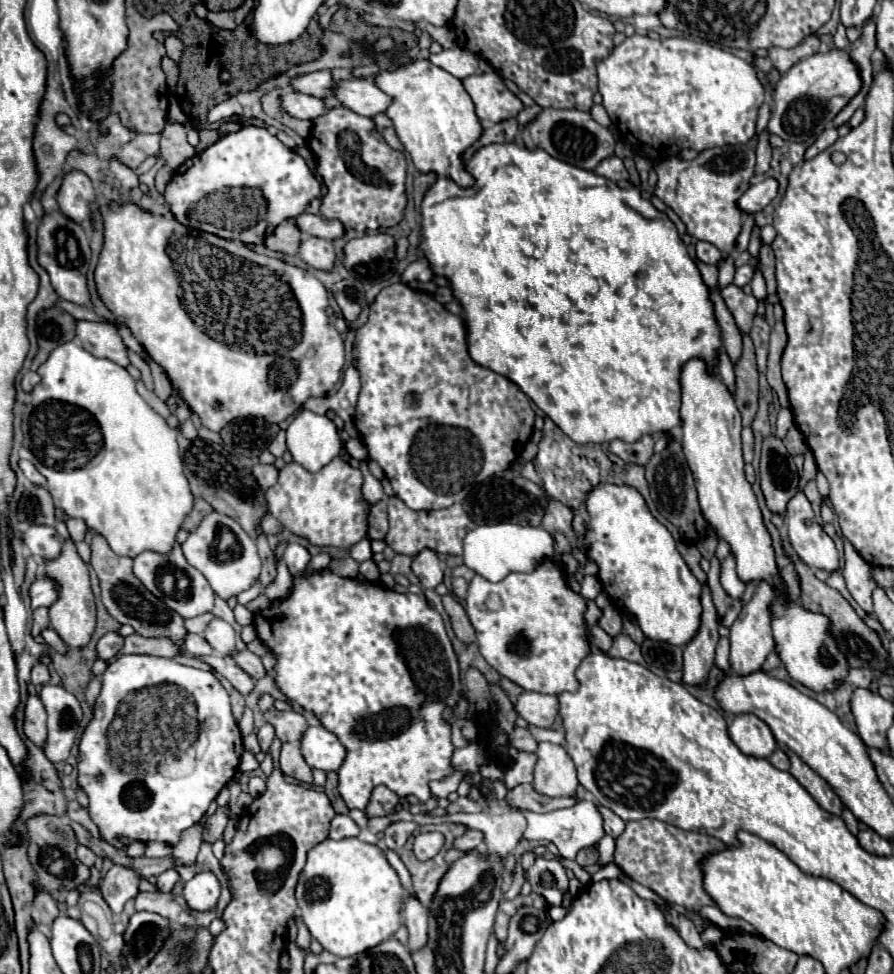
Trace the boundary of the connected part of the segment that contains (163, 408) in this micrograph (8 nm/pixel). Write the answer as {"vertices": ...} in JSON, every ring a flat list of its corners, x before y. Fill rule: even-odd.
{"vertices":[[137,381,137,391,139,391,139,395,141,395,141,397,143,397,143,399,145,399,145,401,147,401,147,403,149,403,161,417,165,417,165,419,169,417,169,407,167,407,167,405,153,393,153,391,145,389,141,381]]}

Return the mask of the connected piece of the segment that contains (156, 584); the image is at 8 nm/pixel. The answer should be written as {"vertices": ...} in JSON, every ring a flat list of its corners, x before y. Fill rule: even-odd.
{"vertices":[[175,545,175,549,173,549,171,555,159,555,159,553,153,553,153,551,145,551,143,555,135,557,135,561,133,561,133,571,135,571,137,579,139,579,157,599,161,599,167,607,171,607,171,609,173,609,175,613,179,613,183,619,191,619,191,617,197,617,197,615,207,613,207,611,213,609,213,599,215,599,213,589,209,587,207,579,205,579,195,567,191,567,191,565,187,563,187,559,185,559,185,555,183,555,183,551,181,551,179,545],[165,575,169,575,169,577,175,579,173,589,171,589,169,593,163,591,163,587,161,587,161,581,163,581]]}

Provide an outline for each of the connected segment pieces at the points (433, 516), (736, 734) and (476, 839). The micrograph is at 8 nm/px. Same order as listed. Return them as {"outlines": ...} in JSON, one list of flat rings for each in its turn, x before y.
{"outlines":[[[389,497,389,531,385,537,385,543,395,551,403,555,417,555,421,549,429,547,437,553,447,555,461,555,463,551,463,539,467,531,471,531,475,525,463,511,459,503,441,509,441,511,413,511,409,509,399,497]],[[751,713,735,715,729,723,729,733,735,745,749,757,767,759,777,749,777,739,769,725]],[[469,829,463,837,459,837,455,841,455,847,461,851,471,851,471,849,479,849,483,847,483,833,477,829]]]}

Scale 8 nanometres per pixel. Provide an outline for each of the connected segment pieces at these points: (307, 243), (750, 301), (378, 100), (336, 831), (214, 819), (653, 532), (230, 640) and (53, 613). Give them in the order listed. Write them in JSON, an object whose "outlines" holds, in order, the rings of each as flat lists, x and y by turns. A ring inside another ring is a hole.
{"outlines":[[[319,237,303,239,303,243,299,247,299,255,313,269,331,271,333,265,335,265,333,243,331,241,325,241,325,239,319,239]],[[727,285,721,289,721,297,725,299,739,331,743,331,745,335,749,335,751,331,751,323,753,323,753,315,757,311,757,299,751,293,745,293,741,287,737,285]],[[365,79,339,81,335,85,335,97,351,111,367,117,375,117,377,113,387,111,391,105,391,97,383,93,375,83]],[[347,815,333,817,331,829,329,829,331,839,345,839,345,837,357,837,357,835,359,835,359,827,351,817,347,817]],[[229,805,219,807,219,809,207,819,207,823,205,823,205,831,203,831,203,841,207,841,207,843,215,843,217,839,221,839,227,821,229,821]],[[597,487,591,491,591,499,587,499,587,513,589,533,583,537,583,543,591,543,589,557,599,565,597,577,613,605,621,611,629,611,643,629,643,635,649,639,687,645,701,625,701,583,693,577,687,563,677,553,675,541,667,527,649,513,643,497,631,487]],[[213,619,205,629,205,639,209,645,223,657,231,657,235,653,235,631,223,619]],[[63,541,61,557,55,559,55,561,47,561,47,575,53,577,61,585,59,601,49,607,51,627,61,635,61,639,67,643,67,647,71,647,71,649,85,647,95,633,97,611,95,611,95,597,93,597,93,591,91,591,87,565,77,555,77,549,75,549,73,541]]]}

